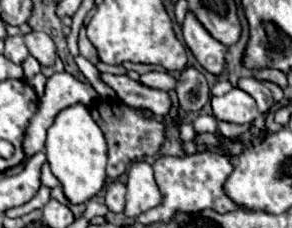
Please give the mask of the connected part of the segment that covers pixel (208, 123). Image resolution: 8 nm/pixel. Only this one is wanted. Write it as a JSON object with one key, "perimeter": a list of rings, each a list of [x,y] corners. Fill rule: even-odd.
{"perimeter":[[[199,115],[199,117],[193,121],[193,127],[195,127],[197,133],[205,133],[205,131],[219,133],[219,131],[217,131],[217,123],[215,123],[215,117],[211,117],[211,115]]]}

